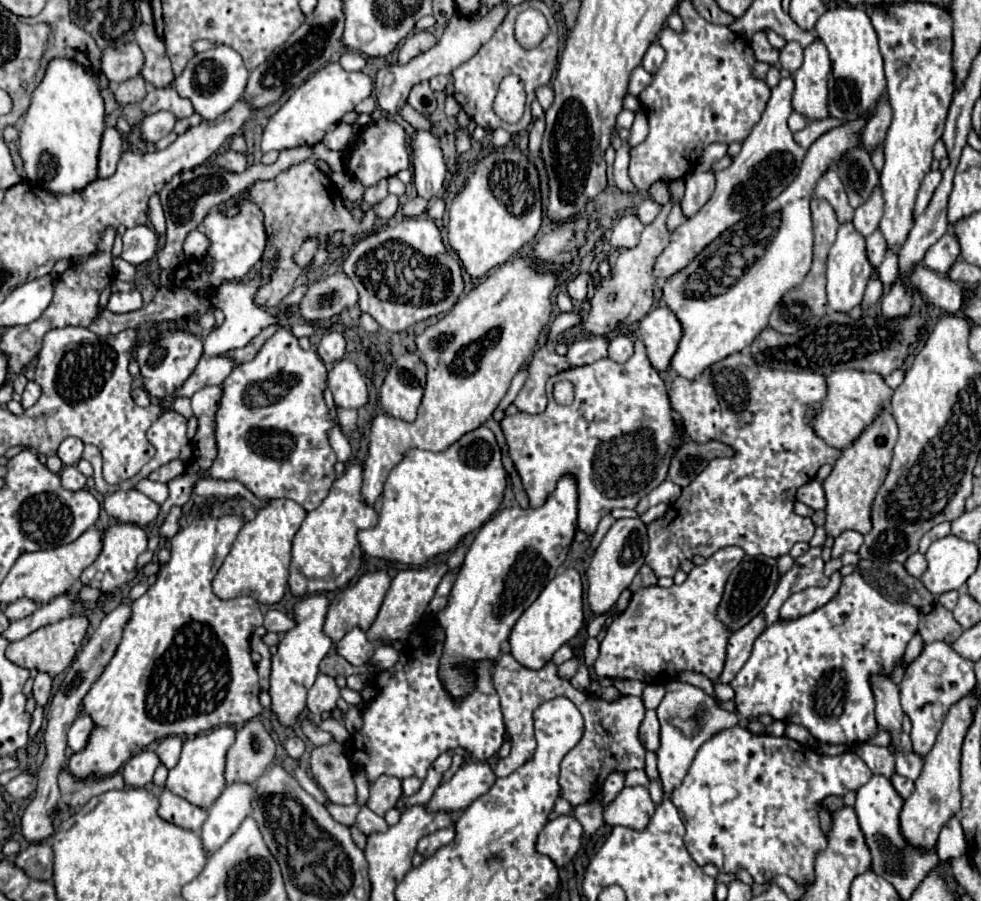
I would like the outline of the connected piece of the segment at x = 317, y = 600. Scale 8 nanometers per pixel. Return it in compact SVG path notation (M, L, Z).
M325 594L301 598L293 608L297 626L283 636L283 640L279 642L279 650L273 656L269 696L271 696L271 712L277 716L281 726L293 726L299 720L301 712L305 710L307 690L311 688L311 684L319 674L319 662L333 648L333 642L323 634L323 620L327 614L327 606L329 600Z

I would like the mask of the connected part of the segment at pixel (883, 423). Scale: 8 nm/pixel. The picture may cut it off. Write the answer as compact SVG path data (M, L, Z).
M883 410L877 416L877 420L855 440L855 444L843 450L841 458L835 462L833 472L823 482L827 496L825 530L831 538L837 538L845 530L857 530L859 534L871 532L871 504L889 472L895 440L897 440L895 418L891 416L891 412Z

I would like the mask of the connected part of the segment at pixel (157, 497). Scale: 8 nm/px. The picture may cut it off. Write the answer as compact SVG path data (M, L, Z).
M149 478L141 480L137 484L137 490L143 492L145 496L149 496L151 500L155 500L157 504L163 504L167 498L169 498L169 486L167 484L159 484L159 482L153 482Z

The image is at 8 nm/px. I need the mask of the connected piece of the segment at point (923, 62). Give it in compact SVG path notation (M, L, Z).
M899 2L899 4L879 4L873 6L871 12L873 28L879 36L881 54L885 58L885 76L887 76L887 96L891 100L893 122L885 136L885 166L881 170L881 192L885 200L885 214L881 218L879 230L885 236L887 248L895 254L899 252L899 244L907 240L907 232L911 232L911 224L915 222L915 196L933 162L933 146L943 134L945 116L955 92L953 86L953 66L951 66L951 14L943 8L937 8L927 2Z

